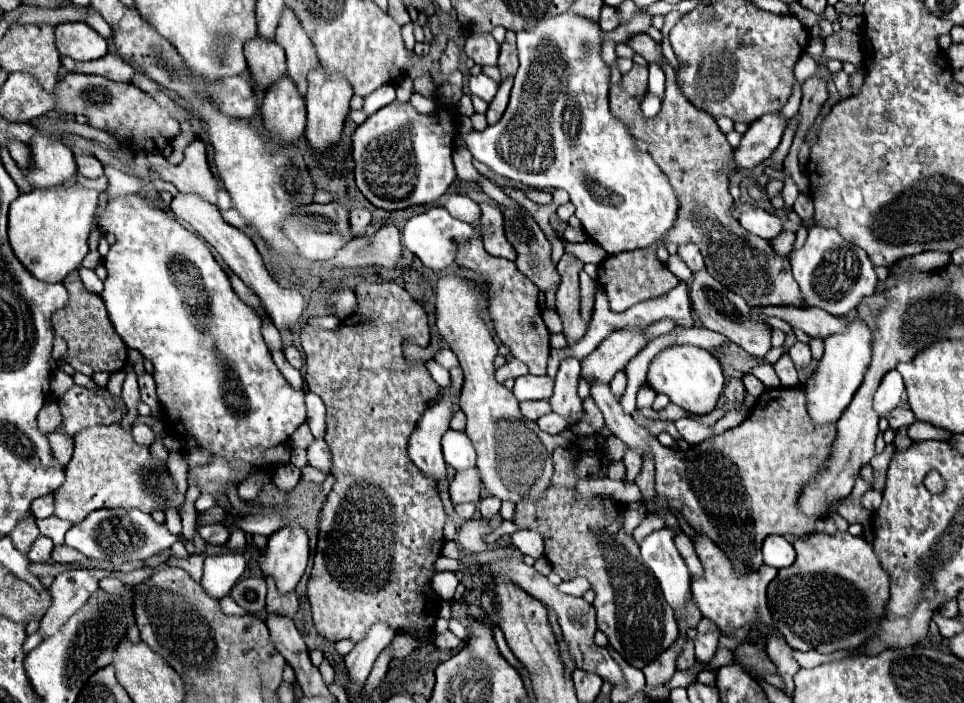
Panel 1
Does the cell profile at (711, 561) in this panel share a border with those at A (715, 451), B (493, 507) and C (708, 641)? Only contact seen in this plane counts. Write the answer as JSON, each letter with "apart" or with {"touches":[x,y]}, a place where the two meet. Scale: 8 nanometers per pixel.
{"A":{"touches":[727,557]},"B":"apart","C":{"touches":[715,623]}}

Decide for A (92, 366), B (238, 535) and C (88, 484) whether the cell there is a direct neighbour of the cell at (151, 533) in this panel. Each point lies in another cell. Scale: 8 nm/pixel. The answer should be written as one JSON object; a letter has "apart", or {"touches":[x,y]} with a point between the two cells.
{"A":"apart","B":"apart","C":{"touches":[113,508]}}

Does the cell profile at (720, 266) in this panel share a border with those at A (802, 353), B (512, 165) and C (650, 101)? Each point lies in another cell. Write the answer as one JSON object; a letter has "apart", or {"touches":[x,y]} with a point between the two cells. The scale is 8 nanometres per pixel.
{"A":"apart","B":{"touches":[671,186]},"C":{"touches":[643,111]}}

